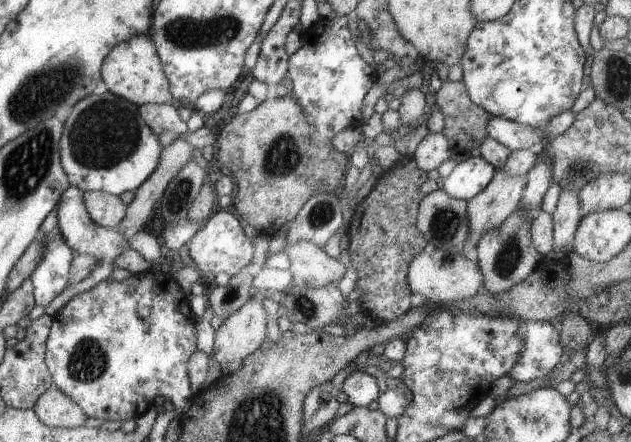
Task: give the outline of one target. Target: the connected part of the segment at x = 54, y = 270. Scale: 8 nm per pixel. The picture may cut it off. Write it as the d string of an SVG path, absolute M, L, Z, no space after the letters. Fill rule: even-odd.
M56 228L50 230L48 233L37 233L35 239L42 242L42 257L36 269L31 271L28 279L32 284L34 303L47 307L51 299L65 289L65 285L67 285L67 275L69 275L69 265L75 253L67 247L65 240Z

